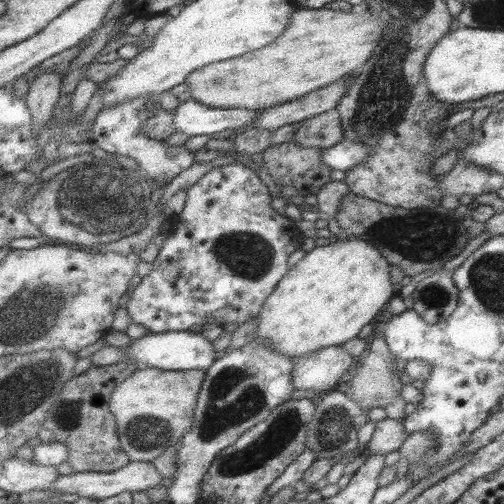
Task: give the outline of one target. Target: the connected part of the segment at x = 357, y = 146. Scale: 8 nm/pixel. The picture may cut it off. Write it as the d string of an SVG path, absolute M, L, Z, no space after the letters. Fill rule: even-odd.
M343 138L333 146L321 149L321 161L331 170L349 170L367 158L369 147L361 141Z

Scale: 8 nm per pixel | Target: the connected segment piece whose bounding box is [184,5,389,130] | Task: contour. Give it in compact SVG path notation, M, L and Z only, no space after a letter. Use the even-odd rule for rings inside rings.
M364 5L349 12L326 7L293 9L289 15L289 23L273 42L265 44L259 50L247 52L239 58L228 58L198 68L185 77L185 86L189 88L191 98L205 106L257 110L257 115L251 121L251 128L275 130L284 124L310 119L336 106L347 90L349 82L359 73L357 66L363 65L369 59L371 51L381 39L379 35L385 29L383 26L387 20L389 20L387 14L369 12L369 8ZM349 72L351 76L347 80L342 78Z

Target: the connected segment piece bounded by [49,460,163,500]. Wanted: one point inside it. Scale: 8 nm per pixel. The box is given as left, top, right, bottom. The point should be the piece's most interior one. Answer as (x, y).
(135, 476)

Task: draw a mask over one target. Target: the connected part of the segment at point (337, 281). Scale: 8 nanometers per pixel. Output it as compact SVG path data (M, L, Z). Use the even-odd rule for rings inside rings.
M353 236L347 240L336 240L327 246L314 247L288 270L263 301L261 310L256 314L259 321L255 326L255 339L263 343L267 339L273 351L293 359L327 346L342 346L354 338L363 326L373 323L397 293L389 280L390 266L375 246Z

